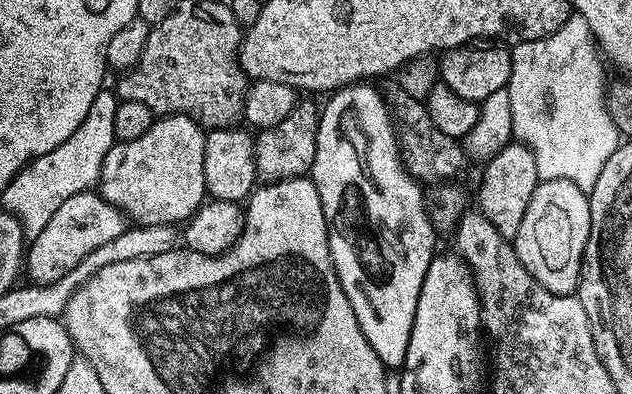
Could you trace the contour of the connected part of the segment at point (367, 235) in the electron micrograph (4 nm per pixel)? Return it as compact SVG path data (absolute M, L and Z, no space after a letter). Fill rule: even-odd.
M372 83L345 85L335 90L319 110L318 151L312 164L310 179L322 199L324 218L328 220L328 246L342 291L354 307L358 327L366 335L366 343L374 347L385 367L396 371L403 366L410 347L418 295L426 279L426 271L434 256L434 226L429 210L422 201L420 189L400 160L393 122L381 92Z

